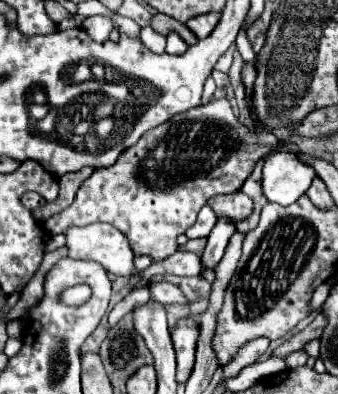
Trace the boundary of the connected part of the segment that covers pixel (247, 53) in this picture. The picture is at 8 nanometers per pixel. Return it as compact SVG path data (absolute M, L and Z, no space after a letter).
M241 29L236 38L236 46L245 62L255 62L256 55L247 38L247 30Z

